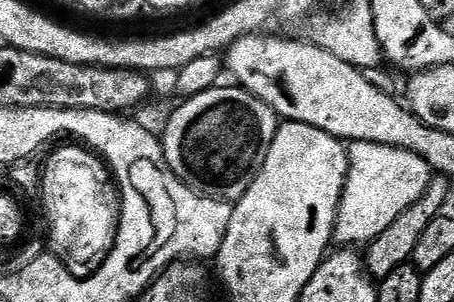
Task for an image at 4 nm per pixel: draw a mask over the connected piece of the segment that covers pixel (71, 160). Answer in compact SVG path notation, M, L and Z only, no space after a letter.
M77 130L57 135L55 146L44 163L44 199L42 209L52 209L46 216L48 239L52 242L51 254L64 262L64 267L76 279L89 279L114 249L120 228L121 177L116 171L114 157L99 152L99 140Z

